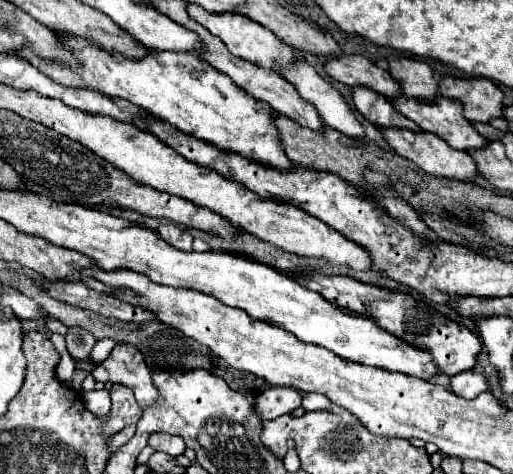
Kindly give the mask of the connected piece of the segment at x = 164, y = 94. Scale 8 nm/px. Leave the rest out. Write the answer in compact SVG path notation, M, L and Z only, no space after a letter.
M62 38L62 42L66 42L66 46L70 46L70 50L74 50L82 62L86 62L86 66L82 66L82 74L62 70L62 66L54 66L54 62L42 62L42 58L34 58L30 50L20 50L18 54L30 60L40 72L58 84L88 88L110 98L128 100L152 116L170 122L184 134L214 144L224 152L236 152L252 162L272 166L282 172L294 170L298 166L286 156L282 148L280 134L274 124L274 110L266 106L266 102L248 96L230 78L226 78L226 74L220 74L206 60L194 58L192 54L162 52L150 54L146 62L126 62L126 58L118 58L118 54L102 54L102 50L86 46L86 42L78 42L78 38Z

